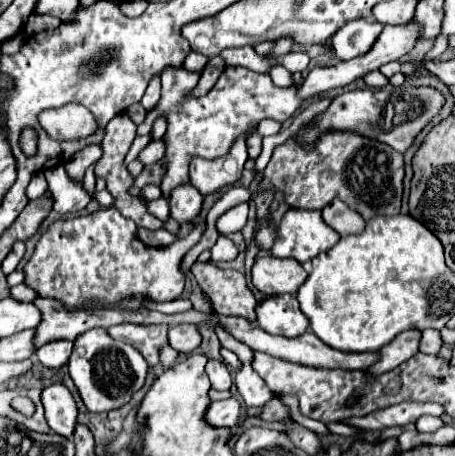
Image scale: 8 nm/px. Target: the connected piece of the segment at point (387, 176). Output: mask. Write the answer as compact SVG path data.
M333 131L323 135L313 151L301 151L297 143L289 141L277 145L265 167L263 187L273 185L285 193L285 201L291 207L301 209L323 209L331 199L339 197L369 221L375 215L397 215L401 211L403 167L403 155L389 145L355 133Z

